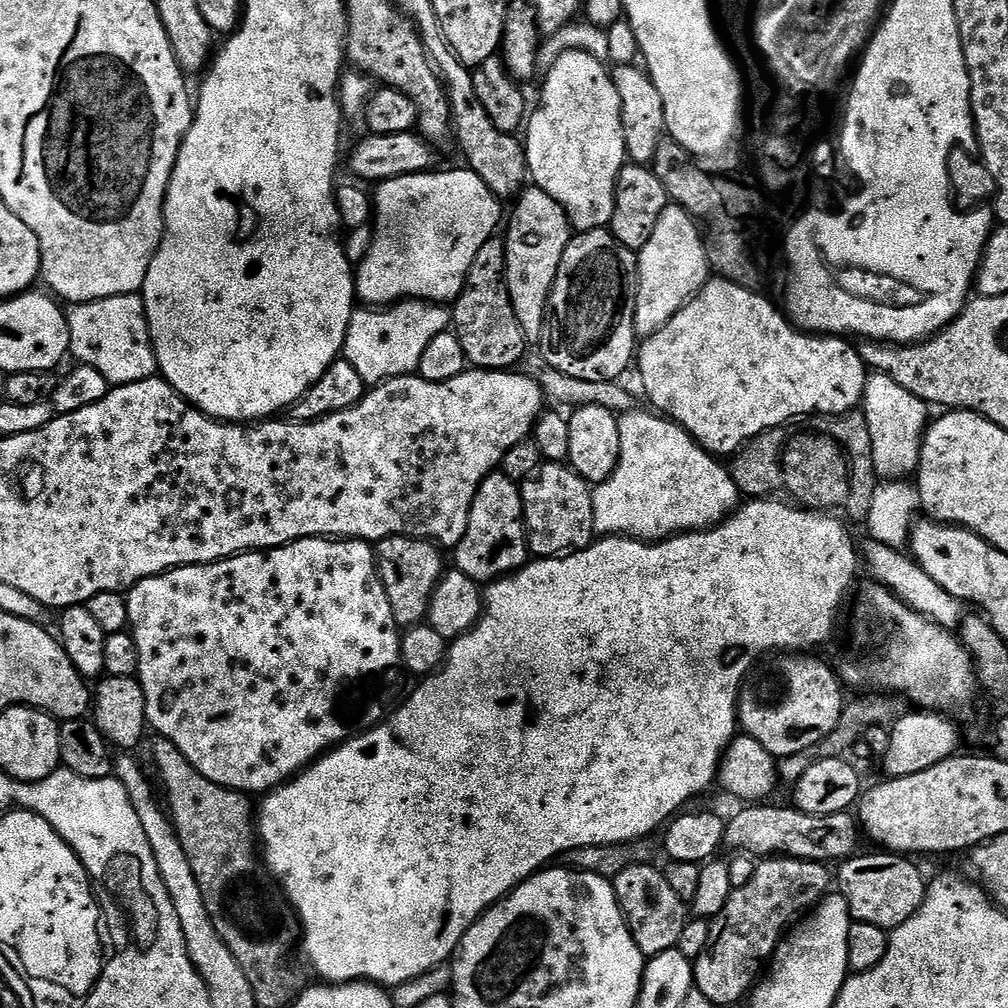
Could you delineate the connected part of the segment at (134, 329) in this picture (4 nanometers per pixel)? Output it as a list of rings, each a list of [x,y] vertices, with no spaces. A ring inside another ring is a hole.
[[[140,294],[131,296],[115,296],[114,298],[102,298],[94,302],[86,302],[85,304],[73,304],[67,309],[68,329],[70,330],[70,356],[73,361],[85,364],[86,366],[94,366],[94,370],[98,370],[98,374],[102,374],[102,378],[106,378],[109,385],[119,386],[121,384],[133,384],[134,382],[142,382],[143,380],[151,380],[157,375],[156,352],[152,349],[152,335],[148,329],[148,315],[144,309],[144,297]]]

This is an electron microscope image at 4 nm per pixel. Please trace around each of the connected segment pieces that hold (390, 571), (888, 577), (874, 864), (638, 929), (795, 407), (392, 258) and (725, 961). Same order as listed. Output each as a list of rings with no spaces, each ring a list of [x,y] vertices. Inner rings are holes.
[[[391,536],[379,541],[374,551],[376,568],[380,571],[386,598],[390,598],[390,610],[394,610],[397,625],[404,630],[423,625],[436,583],[446,571],[446,563],[440,557],[441,549],[427,540],[416,540],[412,536]]]
[[[868,538],[861,543],[860,552],[863,556],[866,568],[869,568],[871,576],[877,583],[890,589],[904,604],[910,605],[915,612],[922,614],[935,624],[942,625],[949,630],[957,629],[964,617],[963,603],[938,586],[936,582],[916,563],[907,553],[897,548],[886,546],[877,540]]]
[[[876,850],[873,856],[857,854],[841,863],[839,895],[848,904],[848,913],[853,921],[870,922],[870,926],[878,926],[891,930],[902,926],[922,906],[926,891],[926,879],[911,864],[911,859],[887,850]]]
[[[651,863],[631,864],[622,874],[614,877],[616,897],[630,934],[645,958],[662,954],[677,947],[682,938],[682,930],[690,919],[689,909],[682,898],[666,882],[663,871],[658,867],[651,868]]]
[[[709,279],[708,283],[700,289],[699,294],[685,308],[678,310],[678,314],[674,314],[674,318],[670,318],[670,322],[666,322],[666,326],[662,326],[662,330],[658,330],[658,334],[647,337],[638,348],[640,380],[644,383],[644,392],[648,395],[649,402],[653,404],[649,405],[657,413],[663,414],[671,420],[673,424],[679,424],[681,428],[685,428],[701,448],[711,452],[717,458],[735,457],[748,441],[755,440],[757,436],[769,432],[771,428],[779,428],[789,422],[799,421],[801,418],[842,416],[845,412],[853,411],[864,399],[864,387],[870,372],[862,362],[859,351],[853,345],[851,348],[848,345],[851,343],[847,339],[823,334],[809,334],[795,327],[781,309],[780,313],[766,297],[759,296],[760,294],[759,291],[743,288],[729,280]]]
[[[467,166],[452,168],[449,172],[436,171],[429,170],[427,172],[403,176],[402,178],[390,178],[389,180],[379,181],[377,188],[380,189],[374,192],[374,225],[376,224],[376,233],[371,233],[370,243],[364,257],[359,261],[358,267],[354,272],[356,277],[356,294],[365,305],[391,306],[406,299],[427,300],[441,306],[447,305],[449,302],[455,302],[460,297],[460,292],[464,288],[466,278],[470,274],[470,266],[474,266],[474,254],[478,254],[478,250],[482,250],[484,243],[497,235],[498,229],[502,224],[502,216],[500,220],[500,208],[502,208],[502,204],[486,186],[486,182],[482,182],[482,178],[478,178],[478,174]]]
[[[793,856],[764,858],[757,863],[754,878],[750,878],[746,886],[732,889],[726,906],[722,906],[720,913],[710,921],[710,942],[706,942],[706,950],[702,950],[692,970],[694,988],[704,994],[713,1006],[736,1004],[755,989],[789,929],[829,895],[828,872],[824,868],[827,867],[819,860],[799,860]]]

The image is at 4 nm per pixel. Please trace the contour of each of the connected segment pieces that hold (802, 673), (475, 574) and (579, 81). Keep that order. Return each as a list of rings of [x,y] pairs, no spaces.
[[[784,654],[780,660],[753,688],[745,687],[740,694],[738,705],[738,724],[747,735],[752,736],[772,756],[783,758],[790,754],[798,754],[807,748],[813,748],[834,726],[838,726],[840,715],[846,703],[845,689],[842,680],[836,676],[820,660],[811,660],[808,654]]]
[[[497,470],[480,483],[470,506],[470,522],[466,526],[466,534],[454,549],[454,556],[454,567],[462,574],[474,578],[481,586],[499,580],[501,576],[511,576],[529,563],[524,511],[517,481],[506,478],[503,472]]]
[[[585,52],[562,54],[550,66],[543,77],[544,89],[540,92],[540,105],[531,109],[526,120],[528,140],[528,175],[535,187],[541,188],[568,215],[568,223],[576,232],[589,232],[608,228],[614,214],[616,179],[626,163],[624,151],[624,131],[622,130],[622,102],[612,81],[611,71],[605,61],[594,58]]]

